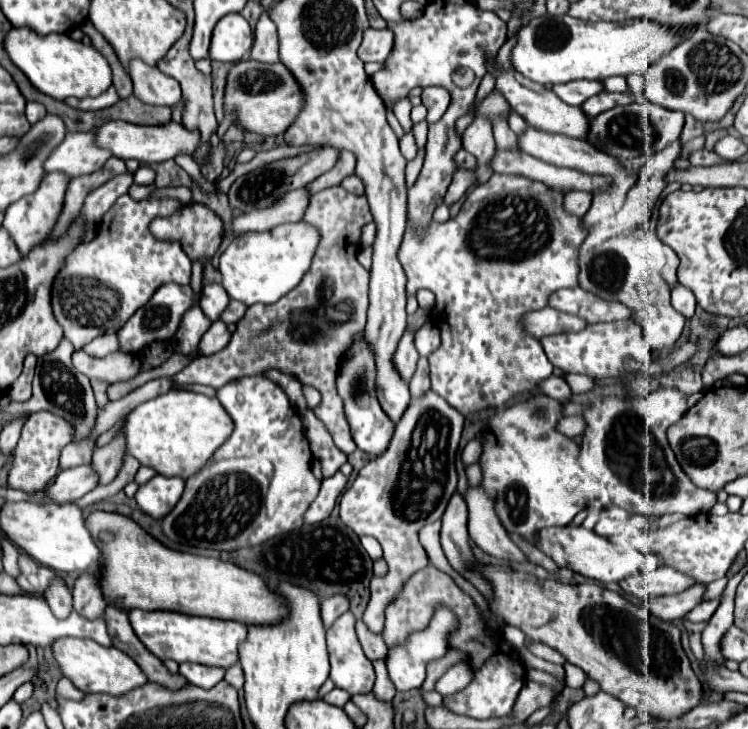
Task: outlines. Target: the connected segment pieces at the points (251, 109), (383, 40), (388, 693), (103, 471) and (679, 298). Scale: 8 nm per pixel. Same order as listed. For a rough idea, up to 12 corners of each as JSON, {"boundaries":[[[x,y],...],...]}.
{"boundaries":[[[237,62],[225,110],[261,136],[283,134],[305,94],[281,64]],[[369,28],[357,50],[363,62],[383,62],[393,50],[393,32]],[[385,660],[373,662],[373,694],[381,702],[393,698],[393,684],[387,676]],[[123,432],[93,452],[99,486],[117,476],[125,454]],[[681,282],[671,288],[671,304],[685,318],[695,312],[695,294]]]}

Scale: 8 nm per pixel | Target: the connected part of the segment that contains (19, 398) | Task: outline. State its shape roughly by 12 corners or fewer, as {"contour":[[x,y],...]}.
{"contour":[[28,354],[21,376],[7,392],[15,402],[27,402],[37,357]]}

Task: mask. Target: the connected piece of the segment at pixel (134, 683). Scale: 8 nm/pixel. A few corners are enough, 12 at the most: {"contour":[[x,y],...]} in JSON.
{"contour":[[59,638],[53,656],[85,694],[123,696],[149,682],[133,658]]}

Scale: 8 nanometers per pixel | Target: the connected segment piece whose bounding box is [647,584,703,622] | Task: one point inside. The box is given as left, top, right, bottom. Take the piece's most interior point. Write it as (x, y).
(668, 608)

